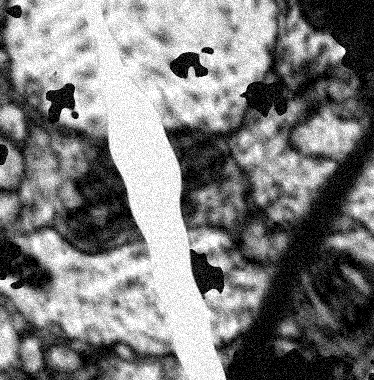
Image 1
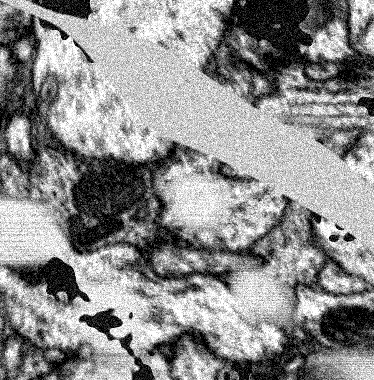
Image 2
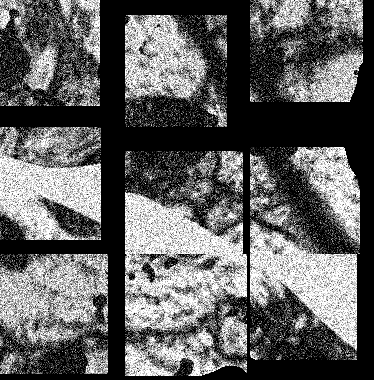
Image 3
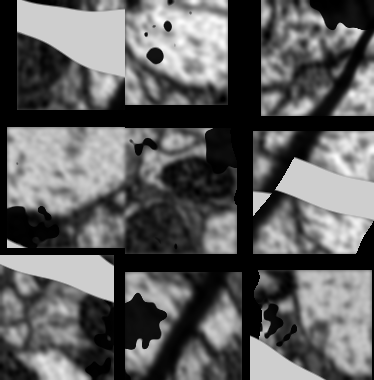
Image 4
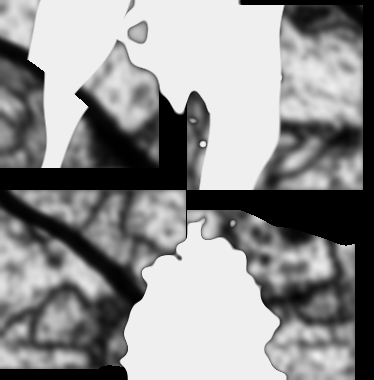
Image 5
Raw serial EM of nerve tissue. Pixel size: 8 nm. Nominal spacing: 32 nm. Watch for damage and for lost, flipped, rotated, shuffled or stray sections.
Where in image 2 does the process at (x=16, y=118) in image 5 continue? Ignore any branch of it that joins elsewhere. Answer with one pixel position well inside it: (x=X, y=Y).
(x=19, y=129)

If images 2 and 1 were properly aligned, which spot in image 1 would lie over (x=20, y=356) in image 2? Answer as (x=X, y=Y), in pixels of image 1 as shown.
(x=41, y=347)

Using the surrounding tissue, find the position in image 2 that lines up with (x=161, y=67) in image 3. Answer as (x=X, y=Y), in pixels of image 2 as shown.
(x=121, y=118)

